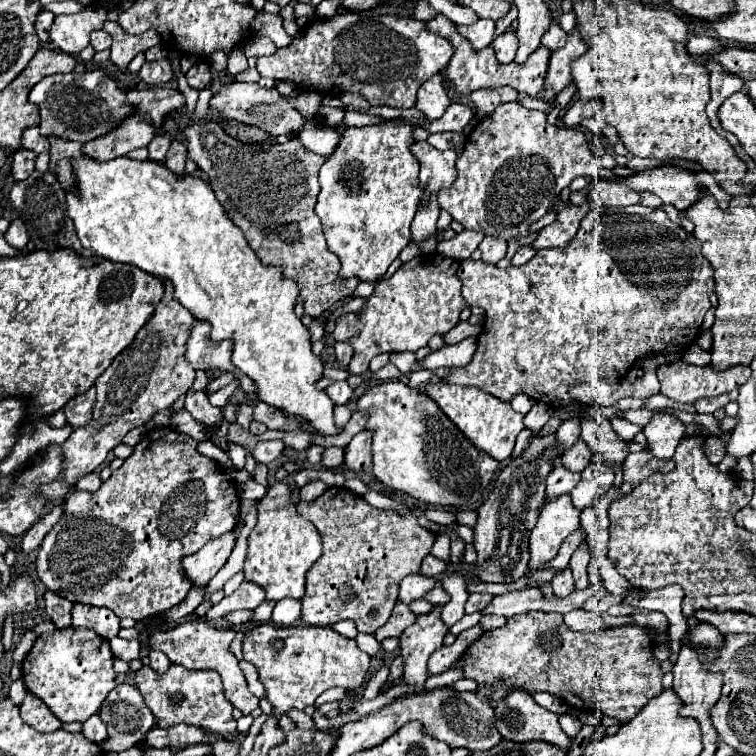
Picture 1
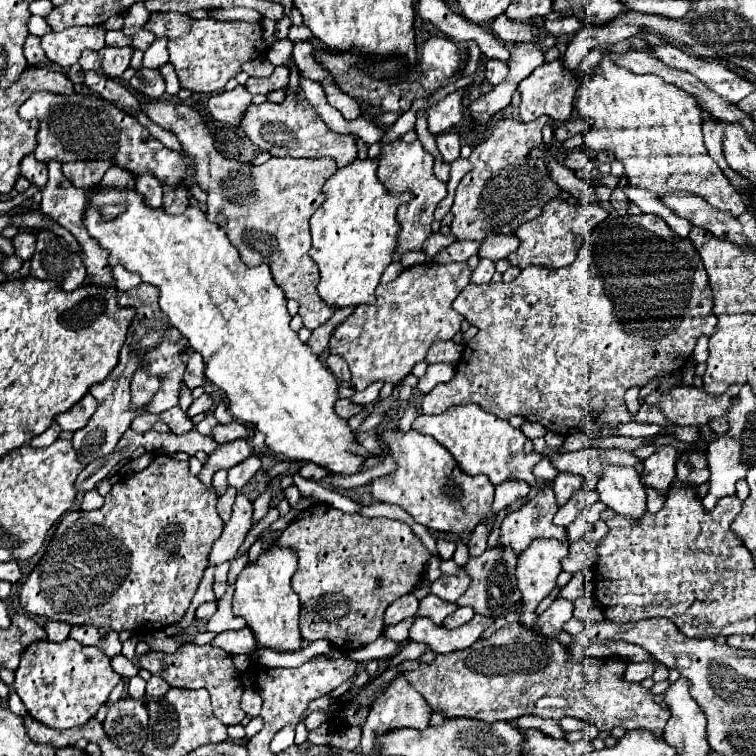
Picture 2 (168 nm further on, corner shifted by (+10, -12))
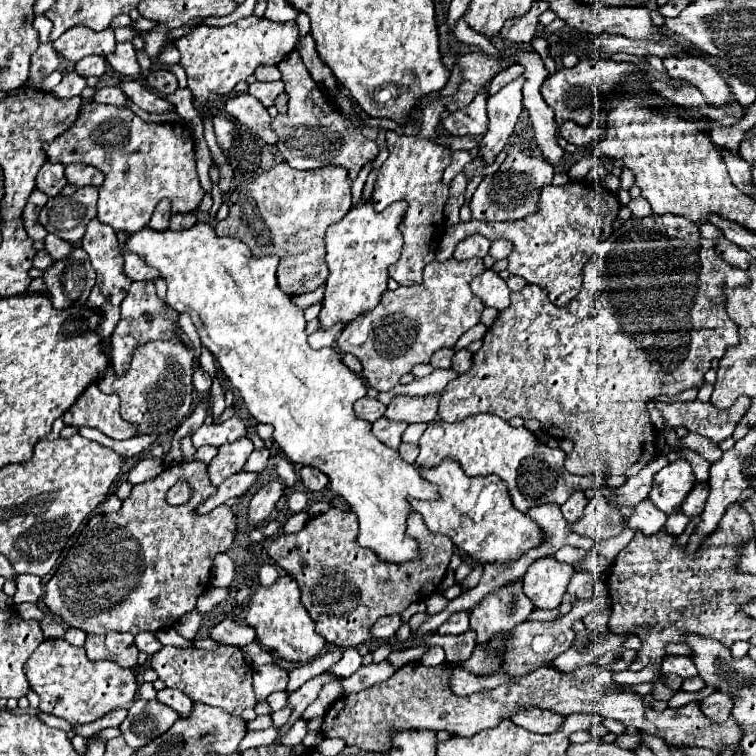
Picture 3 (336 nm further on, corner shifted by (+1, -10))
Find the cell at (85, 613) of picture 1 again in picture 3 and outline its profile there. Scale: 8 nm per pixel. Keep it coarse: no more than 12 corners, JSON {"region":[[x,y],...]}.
{"region":[[89,634],[89,660],[113,658],[123,668],[137,666],[133,634]]}

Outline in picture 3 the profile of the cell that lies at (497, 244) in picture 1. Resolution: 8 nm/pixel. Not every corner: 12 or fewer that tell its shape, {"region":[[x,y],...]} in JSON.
{"region":[[495,270],[471,282],[485,306],[509,306],[509,288]]}

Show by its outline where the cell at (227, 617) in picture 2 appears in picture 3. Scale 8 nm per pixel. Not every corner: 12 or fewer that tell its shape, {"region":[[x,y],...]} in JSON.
{"region":[[225,618],[211,630],[221,644],[243,648],[255,640],[253,626]]}

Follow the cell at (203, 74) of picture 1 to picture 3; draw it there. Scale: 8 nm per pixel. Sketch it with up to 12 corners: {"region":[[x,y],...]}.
{"region":[[231,94],[225,112],[267,144],[277,144],[267,108],[251,94]]}

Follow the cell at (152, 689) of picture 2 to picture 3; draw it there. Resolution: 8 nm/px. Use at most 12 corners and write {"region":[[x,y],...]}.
{"region":[[163,688],[157,700],[175,708],[181,716],[193,704],[181,690]]}

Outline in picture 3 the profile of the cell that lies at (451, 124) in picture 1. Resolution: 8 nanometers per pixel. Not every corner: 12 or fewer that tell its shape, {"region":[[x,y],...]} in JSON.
{"region":[[455,150],[451,164],[445,168],[443,180],[451,184],[453,176],[463,172],[471,162],[467,150]]}

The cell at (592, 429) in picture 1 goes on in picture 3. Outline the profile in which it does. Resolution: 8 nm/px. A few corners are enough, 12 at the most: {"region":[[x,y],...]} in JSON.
{"region":[[649,498],[633,506],[631,530],[655,534],[665,526],[665,512]]}

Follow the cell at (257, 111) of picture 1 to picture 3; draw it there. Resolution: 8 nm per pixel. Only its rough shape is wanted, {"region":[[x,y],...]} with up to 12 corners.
{"region":[[293,50],[279,70],[287,114],[271,130],[297,168],[341,164],[355,180],[379,148]]}

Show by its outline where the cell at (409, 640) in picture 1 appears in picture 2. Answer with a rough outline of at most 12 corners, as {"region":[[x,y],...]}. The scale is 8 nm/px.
{"region":[[396,674],[362,728],[362,752],[396,728],[428,728],[432,710]]}

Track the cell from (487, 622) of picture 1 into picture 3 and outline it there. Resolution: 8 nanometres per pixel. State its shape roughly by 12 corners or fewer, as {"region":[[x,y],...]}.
{"region":[[553,556],[523,576],[535,608],[557,608],[573,572]]}

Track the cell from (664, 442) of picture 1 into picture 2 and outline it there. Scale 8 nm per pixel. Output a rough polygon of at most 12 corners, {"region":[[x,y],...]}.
{"region":[[674,446],[644,460],[642,484],[666,496],[676,478]]}

